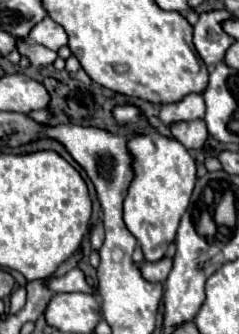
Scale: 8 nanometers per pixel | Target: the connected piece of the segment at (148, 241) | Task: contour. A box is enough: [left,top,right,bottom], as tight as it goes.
[113,106,197,262]

